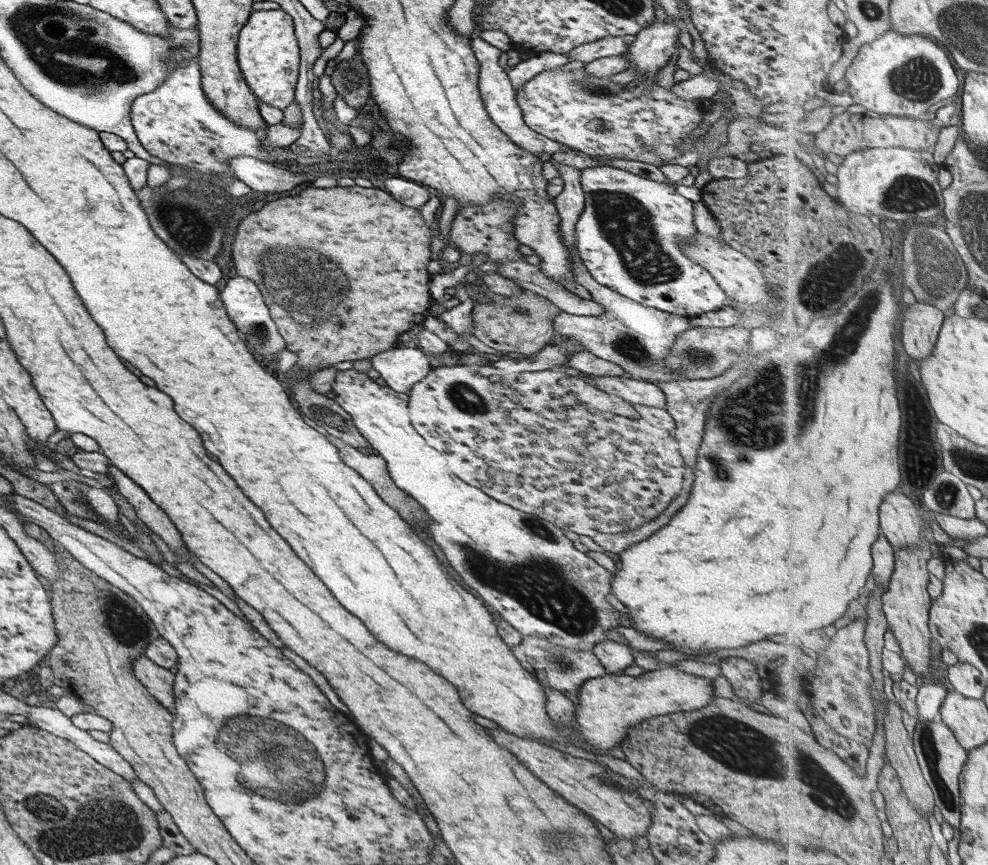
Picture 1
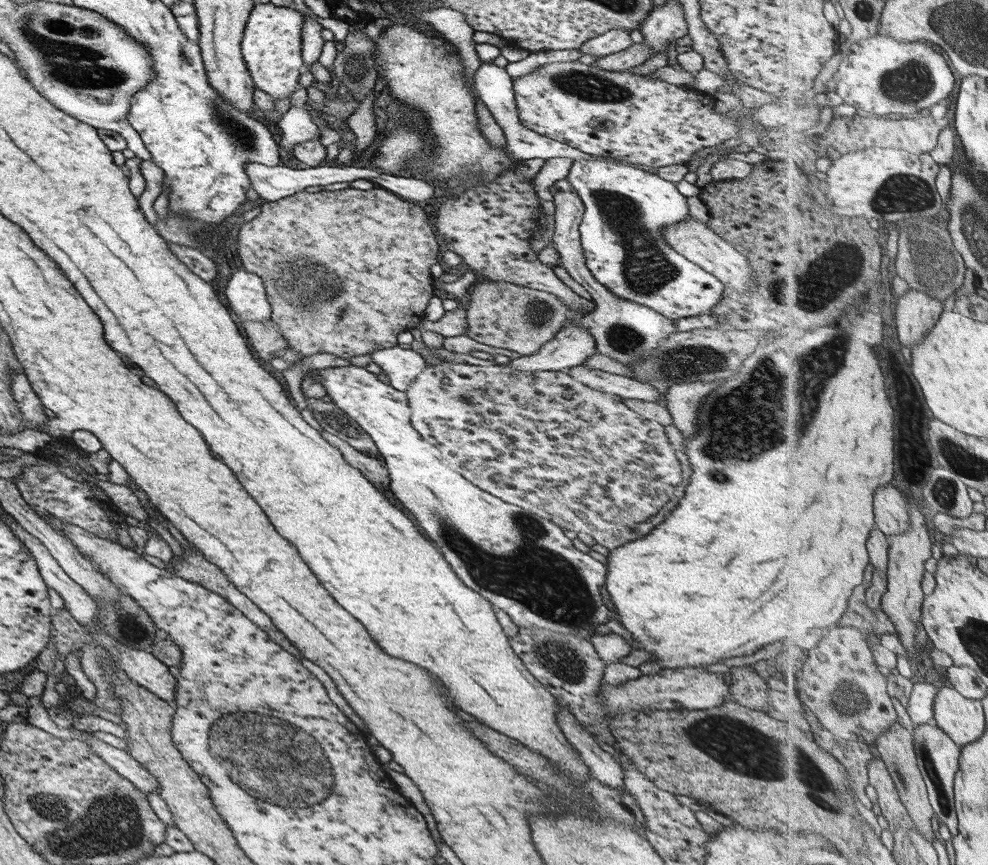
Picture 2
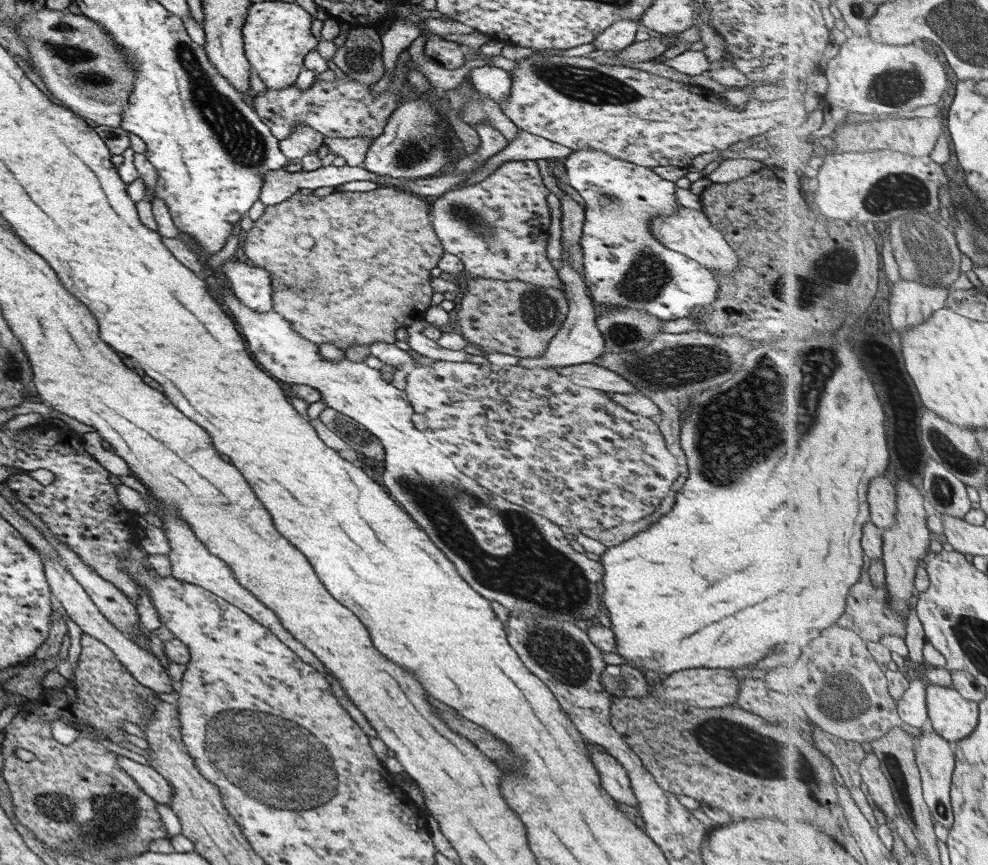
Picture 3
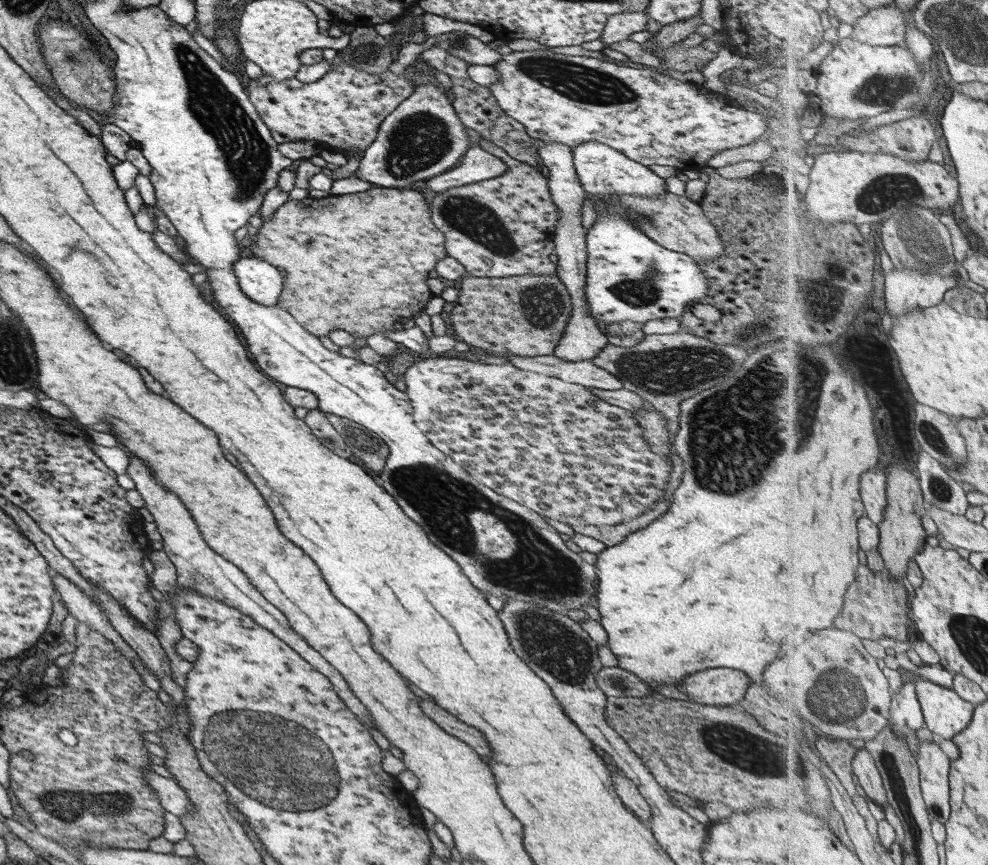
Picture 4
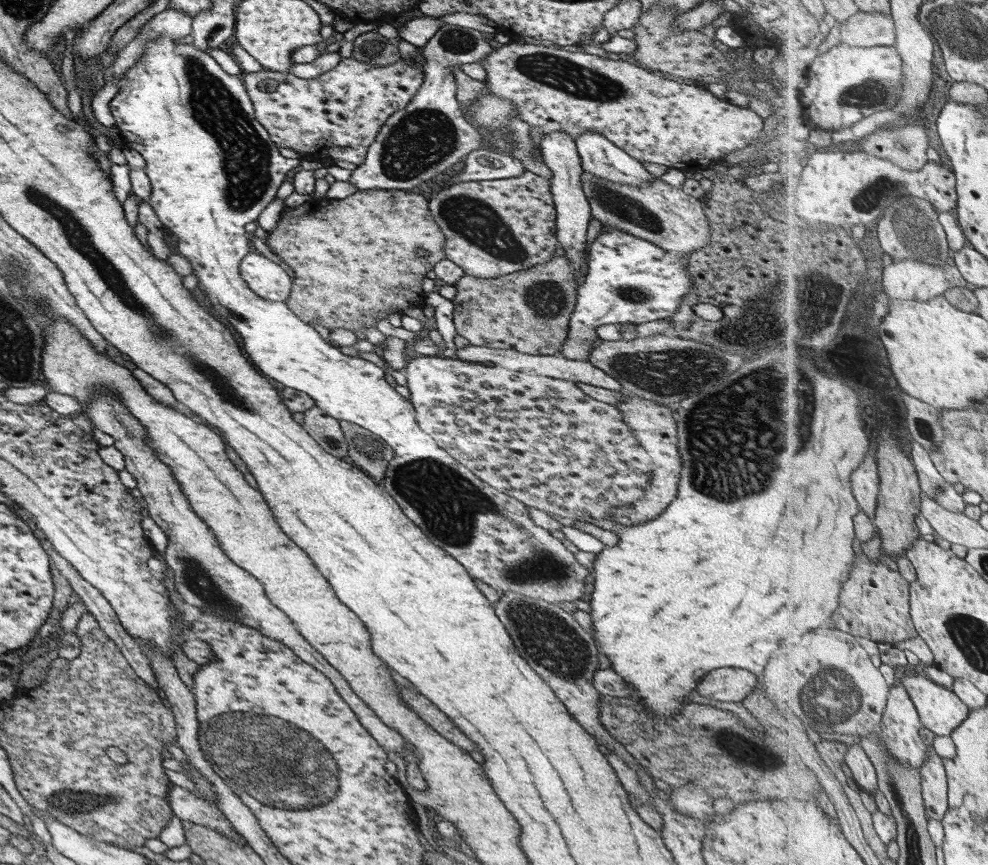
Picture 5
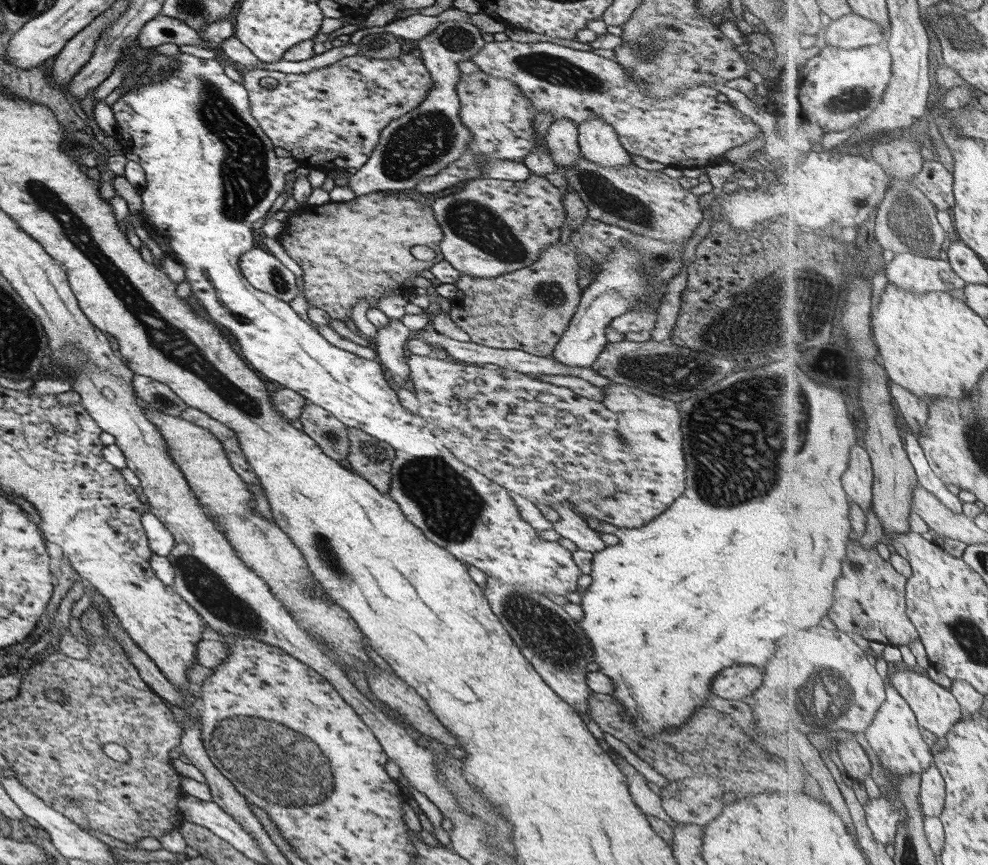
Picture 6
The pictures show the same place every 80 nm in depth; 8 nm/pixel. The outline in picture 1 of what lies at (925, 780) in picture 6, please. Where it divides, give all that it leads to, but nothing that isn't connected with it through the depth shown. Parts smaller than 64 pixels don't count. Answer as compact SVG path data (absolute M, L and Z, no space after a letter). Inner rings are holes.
M942 720L918 721L912 739L924 777L933 789L936 806L941 808L943 818L959 830L961 828L962 802L960 775L963 773L967 759L969 759L969 751L955 738L955 732Z

